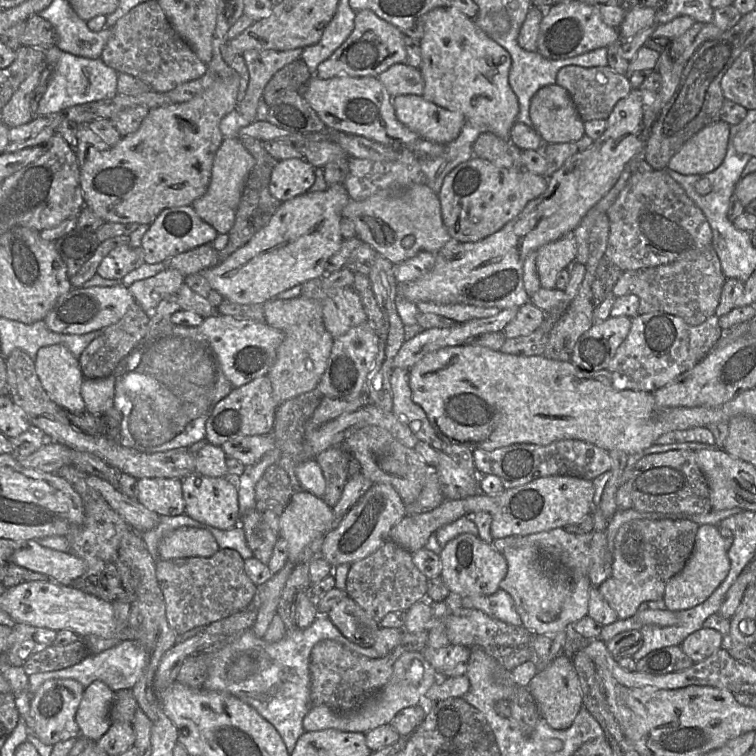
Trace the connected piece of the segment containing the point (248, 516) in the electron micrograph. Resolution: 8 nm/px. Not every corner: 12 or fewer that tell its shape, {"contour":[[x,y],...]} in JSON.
{"contour":[[256,509],[239,525],[253,557],[268,564],[279,533]]}

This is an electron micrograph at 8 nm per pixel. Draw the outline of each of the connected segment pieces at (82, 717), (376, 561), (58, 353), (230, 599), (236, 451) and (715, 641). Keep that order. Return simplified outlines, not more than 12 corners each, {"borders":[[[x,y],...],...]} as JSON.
{"borders":[[[85,690],[75,714],[82,737],[97,742],[111,726],[114,692]],[[387,540],[345,590],[380,623],[427,598],[412,553]],[[64,345],[38,350],[36,374],[68,413],[86,411],[79,359]],[[234,549],[157,559],[182,635],[246,609],[257,586]],[[266,435],[238,437],[223,443],[227,458],[246,467],[274,446]],[[700,628],[680,644],[694,663],[725,645],[724,636]]]}

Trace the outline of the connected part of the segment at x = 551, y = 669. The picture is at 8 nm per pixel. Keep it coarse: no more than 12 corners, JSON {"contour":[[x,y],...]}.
{"contour":[[563,651],[530,681],[541,717],[569,728],[583,707],[571,655]]}

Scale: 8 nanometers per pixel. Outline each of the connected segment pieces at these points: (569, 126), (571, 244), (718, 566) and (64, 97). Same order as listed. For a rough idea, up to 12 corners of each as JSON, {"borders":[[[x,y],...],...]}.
{"borders":[[[557,83],[533,95],[529,115],[544,144],[576,142],[584,121]],[[573,232],[541,246],[540,287],[554,289],[560,271],[577,255]],[[717,525],[699,526],[691,556],[666,585],[668,610],[701,604],[730,560]],[[45,51],[51,69],[38,116],[116,96],[101,58]]]}

